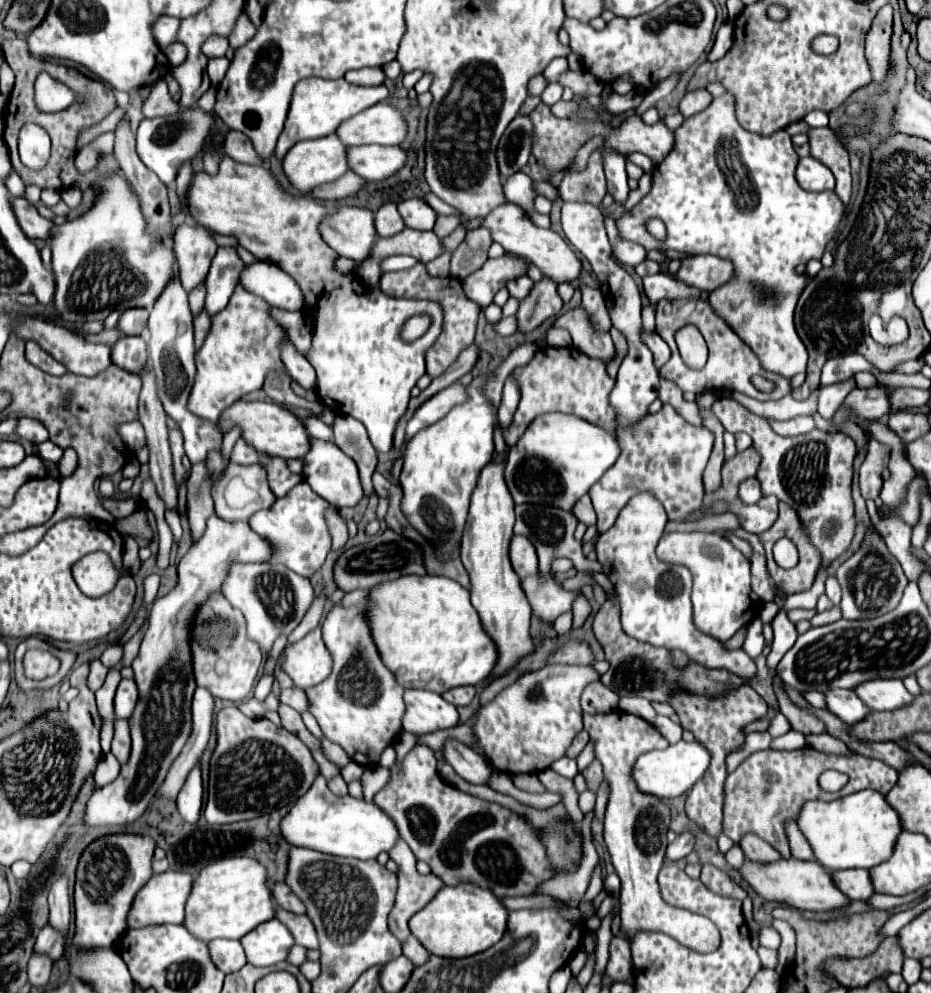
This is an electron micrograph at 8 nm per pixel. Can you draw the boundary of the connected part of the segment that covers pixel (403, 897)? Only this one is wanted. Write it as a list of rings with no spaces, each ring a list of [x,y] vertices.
[[[397,840],[395,846],[389,850],[389,856],[399,864],[399,890],[395,898],[395,906],[389,914],[389,930],[393,936],[399,938],[399,942],[409,938],[409,918],[417,914],[423,906],[427,906],[433,896],[445,886],[439,876],[427,874],[421,876],[415,870],[415,856],[411,848],[405,844],[405,840]]]

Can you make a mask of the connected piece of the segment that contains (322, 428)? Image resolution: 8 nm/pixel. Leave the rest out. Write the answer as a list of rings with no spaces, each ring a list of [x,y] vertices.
[[[305,418],[305,420],[301,420],[303,422],[303,426],[305,426],[305,430],[309,432],[309,436],[313,436],[313,438],[319,438],[319,440],[333,440],[333,430],[327,426],[327,424],[323,424],[319,418]]]

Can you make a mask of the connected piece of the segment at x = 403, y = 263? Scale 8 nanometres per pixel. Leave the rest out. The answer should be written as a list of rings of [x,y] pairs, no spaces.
[[[387,256],[381,260],[381,272],[397,272],[397,270],[407,270],[415,264],[417,260],[411,256]]]

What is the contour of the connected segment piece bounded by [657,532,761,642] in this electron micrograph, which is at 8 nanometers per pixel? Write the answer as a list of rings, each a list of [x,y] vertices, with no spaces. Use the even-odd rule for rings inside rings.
[[[667,532],[657,544],[657,556],[671,564],[685,564],[693,574],[693,622],[719,642],[729,640],[761,610],[761,600],[751,590],[749,560],[717,532]]]

